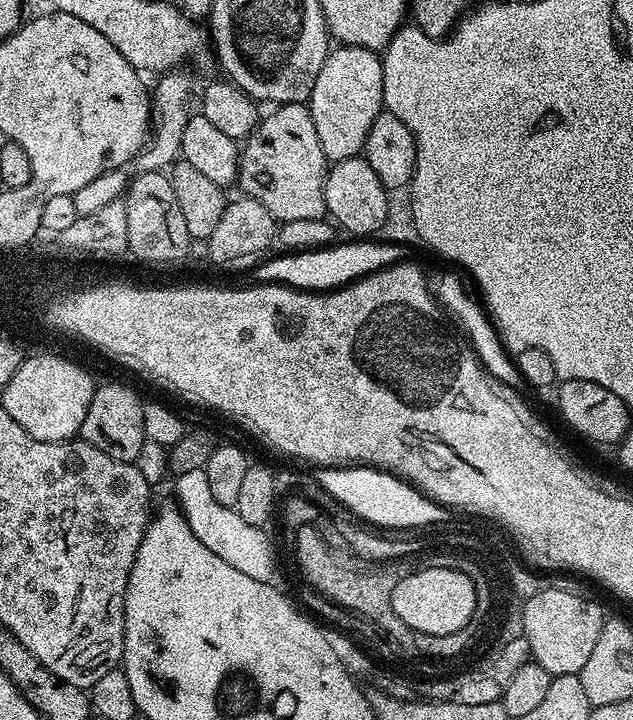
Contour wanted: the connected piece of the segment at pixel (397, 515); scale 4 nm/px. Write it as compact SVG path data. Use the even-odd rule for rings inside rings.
M365 464L320 466L315 469L314 479L328 491L337 505L343 506L353 517L384 530L439 525L451 521L454 516L453 509L446 502L430 498L426 490L413 486L410 477L392 468L367 468Z

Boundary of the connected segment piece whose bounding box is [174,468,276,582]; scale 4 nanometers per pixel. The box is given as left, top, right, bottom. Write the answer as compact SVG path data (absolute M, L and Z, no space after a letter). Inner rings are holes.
M204 468L176 476L174 482L176 482L174 486L175 503L183 512L195 537L204 546L209 547L218 558L222 558L234 569L249 575L254 580L258 578L262 578L262 582L263 580L274 580L270 559L276 555L276 552L272 548L270 538L266 534L267 531L264 528L250 526L248 522L243 521L235 509L224 507L221 503L216 502L210 491L210 482L207 481Z

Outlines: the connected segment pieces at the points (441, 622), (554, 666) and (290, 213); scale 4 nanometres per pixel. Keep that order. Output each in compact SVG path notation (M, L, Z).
M417 567L417 572L409 571L394 586L392 591L392 605L394 614L398 614L399 623L404 628L412 628L414 631L428 635L448 635L455 631L462 630L466 622L470 621L475 608L475 588L474 582L466 574L460 573L456 569L440 569Z
M579 591L573 596L564 596L564 592L544 592L544 596L536 596L528 604L528 616L524 623L528 626L525 630L526 638L530 638L531 659L542 665L551 676L574 676L580 673L582 666L590 659L590 653L598 643L598 634L602 634L602 626L606 613L592 600L587 600Z
M307 103L281 104L275 110L263 117L256 129L243 141L240 150L240 175L238 188L245 197L262 202L266 210L278 222L297 220L298 218L325 219L328 207L324 183L328 177L330 162L324 157L322 142L318 142L318 130L314 130L314 118Z

